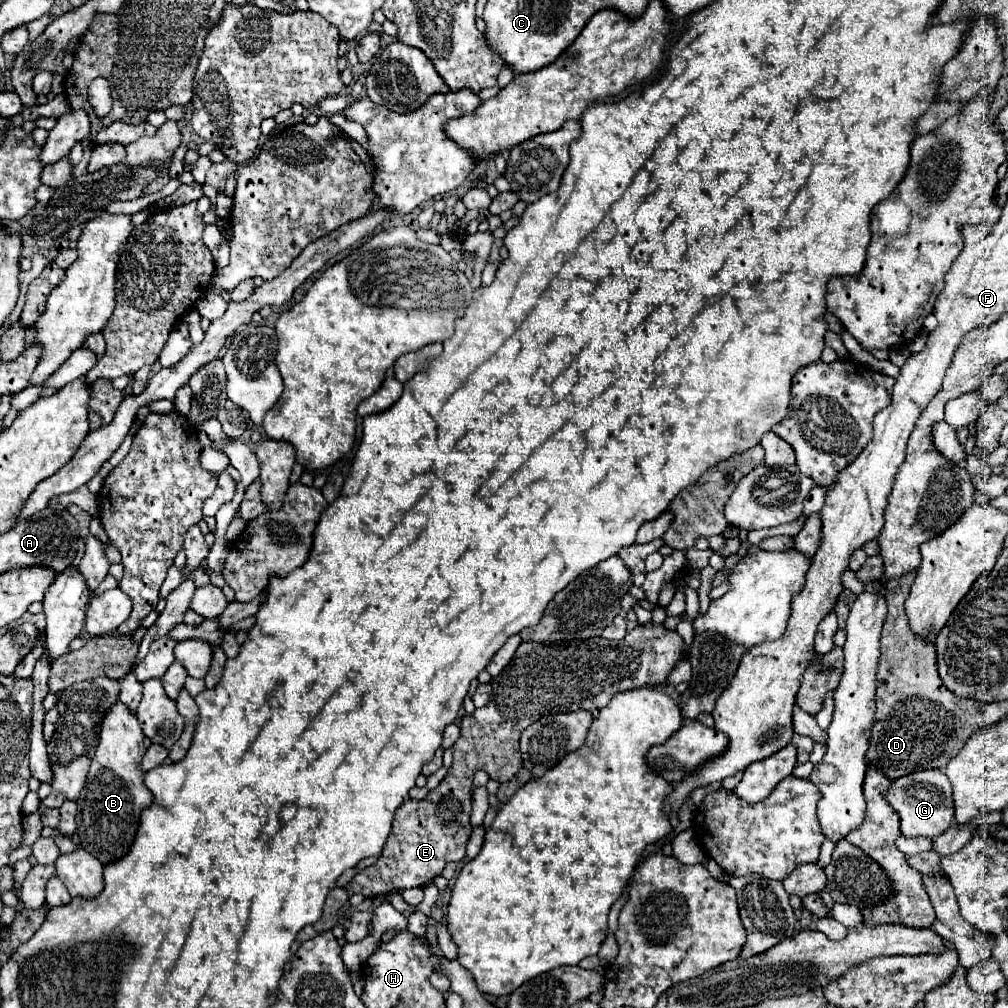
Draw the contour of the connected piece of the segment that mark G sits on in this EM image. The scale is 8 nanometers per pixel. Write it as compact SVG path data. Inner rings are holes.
M921 770L895 780L887 792L887 800L893 802L893 808L901 816L901 834L907 838L935 838L941 836L953 824L951 784L941 770Z

